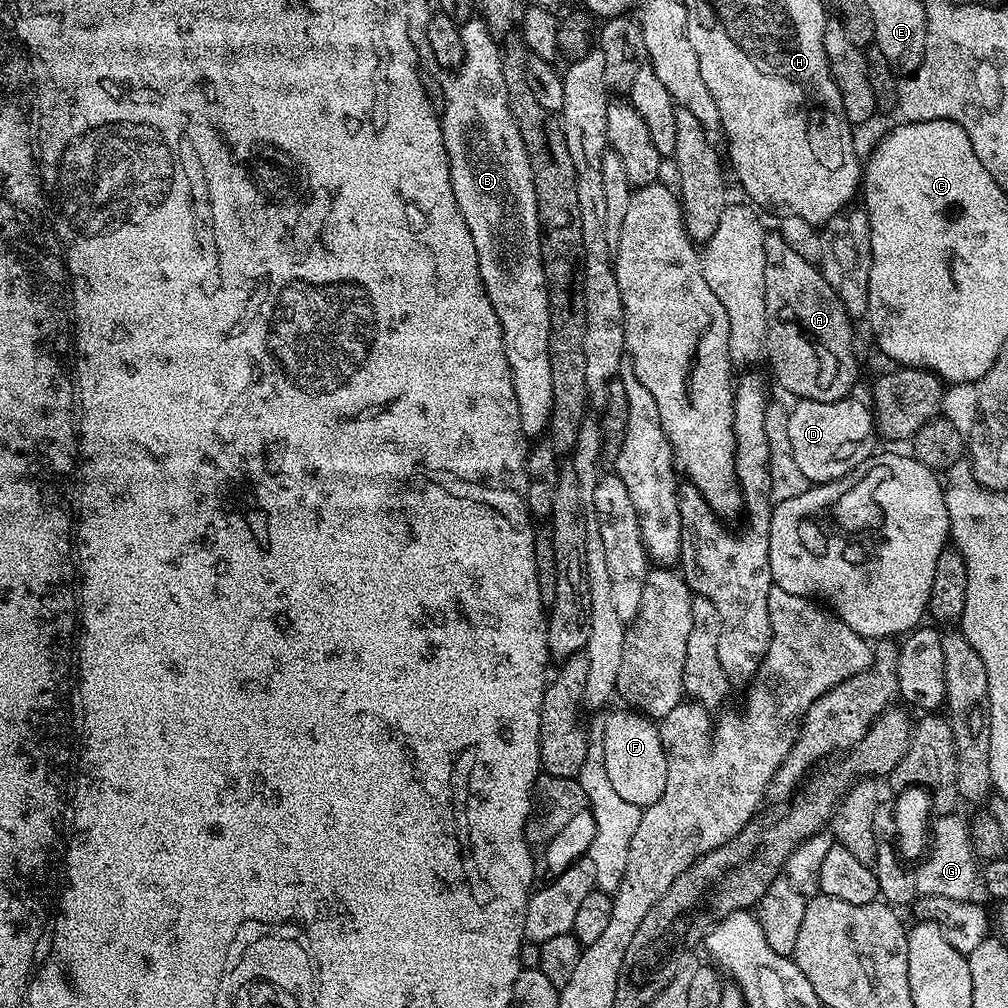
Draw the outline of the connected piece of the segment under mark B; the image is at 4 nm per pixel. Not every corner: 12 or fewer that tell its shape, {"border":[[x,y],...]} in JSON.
{"border":[[461,24],[440,129],[522,430],[552,413],[534,178],[502,48]]}

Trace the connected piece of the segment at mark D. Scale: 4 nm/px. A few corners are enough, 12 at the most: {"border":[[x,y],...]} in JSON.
{"border":[[797,399],[788,448],[813,485],[873,455],[874,412]]}

